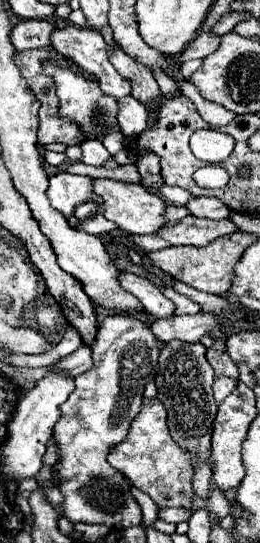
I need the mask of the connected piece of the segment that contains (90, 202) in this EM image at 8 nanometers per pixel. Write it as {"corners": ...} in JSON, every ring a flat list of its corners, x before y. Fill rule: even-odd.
{"corners":[[57,172,49,178,47,196,77,230,99,236,117,228,103,216,103,198,93,192,93,178,89,176]]}

